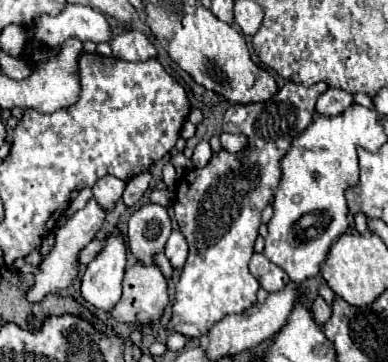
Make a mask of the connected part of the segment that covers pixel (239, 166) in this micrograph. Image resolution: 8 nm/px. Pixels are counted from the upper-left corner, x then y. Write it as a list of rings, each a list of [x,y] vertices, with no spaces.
[[[286,82],[286,86],[280,88],[266,102],[256,102],[246,106],[232,104],[224,116],[224,130],[248,136],[250,148],[238,154],[228,154],[226,150],[222,150],[218,156],[212,156],[206,168],[194,168],[186,174],[186,178],[182,176],[182,180],[178,180],[174,216],[180,224],[180,232],[184,234],[190,246],[190,254],[174,288],[176,300],[172,304],[172,316],[166,324],[168,332],[180,332],[186,338],[200,338],[208,334],[208,330],[224,316],[240,314],[256,302],[256,292],[260,284],[250,274],[248,262],[254,254],[254,240],[258,238],[260,214],[274,198],[276,184],[280,182],[280,160],[284,158],[284,152],[288,152],[288,144],[292,144],[292,136],[296,136],[296,132],[302,132],[312,122],[316,98],[326,88],[328,88],[326,82],[318,82],[314,86]]]

